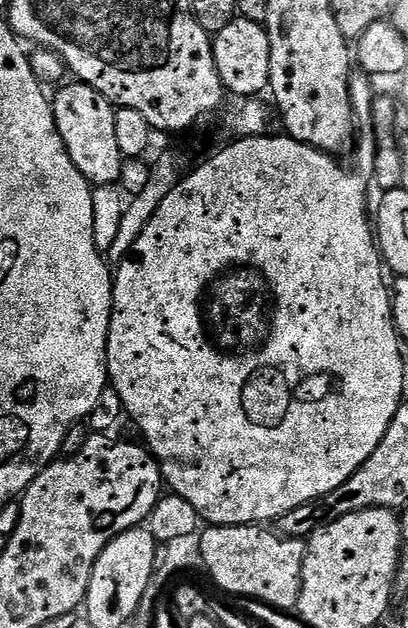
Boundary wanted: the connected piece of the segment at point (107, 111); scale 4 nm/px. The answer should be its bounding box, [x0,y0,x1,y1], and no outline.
[53,81,125,187]

